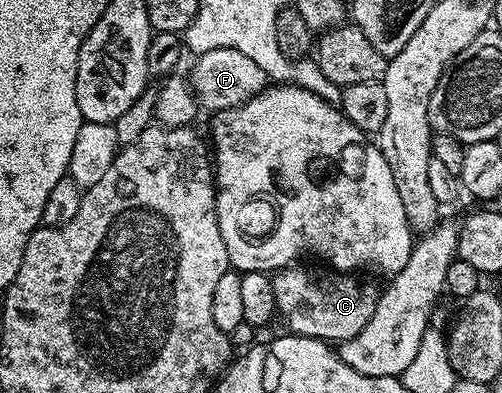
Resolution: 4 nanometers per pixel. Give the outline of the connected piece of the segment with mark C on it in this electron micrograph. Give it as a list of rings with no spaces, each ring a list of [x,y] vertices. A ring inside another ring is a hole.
[[[304,265],[287,266],[272,275],[277,313],[280,321],[283,320],[289,325],[286,326],[288,333],[317,338],[320,342],[330,344],[340,344],[351,340],[351,336],[359,336],[359,332],[363,332],[367,320],[371,320],[371,316],[375,316],[375,308],[379,297],[378,287],[373,287],[369,282],[360,282],[357,279],[360,277],[350,276],[345,272],[334,273],[332,275],[334,278],[321,278],[317,282],[316,276],[311,271],[304,270],[301,266]]]

